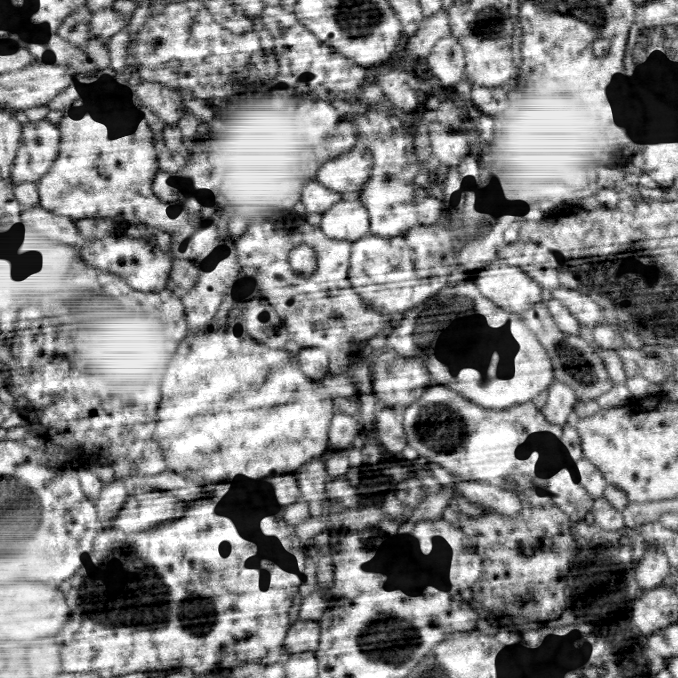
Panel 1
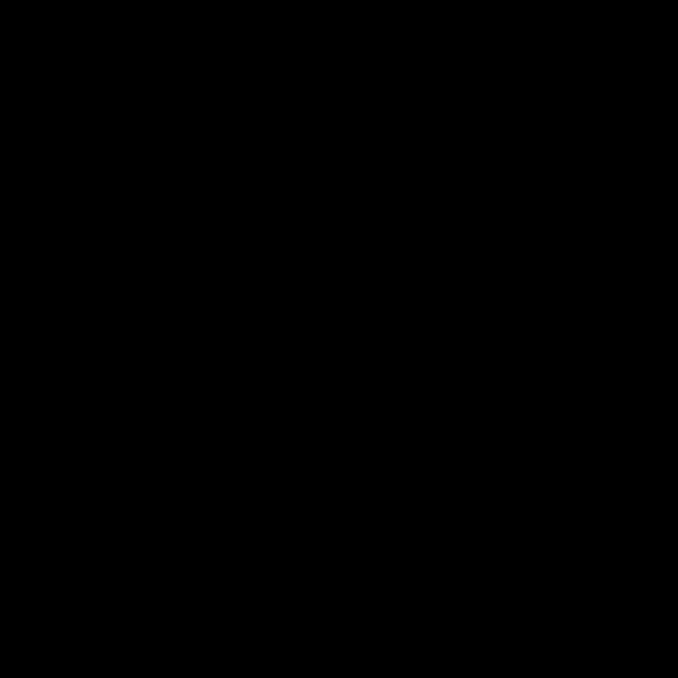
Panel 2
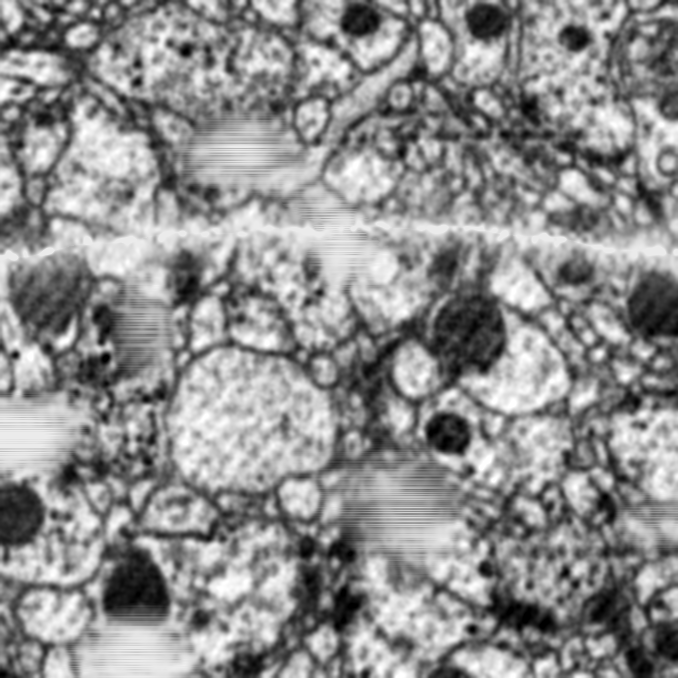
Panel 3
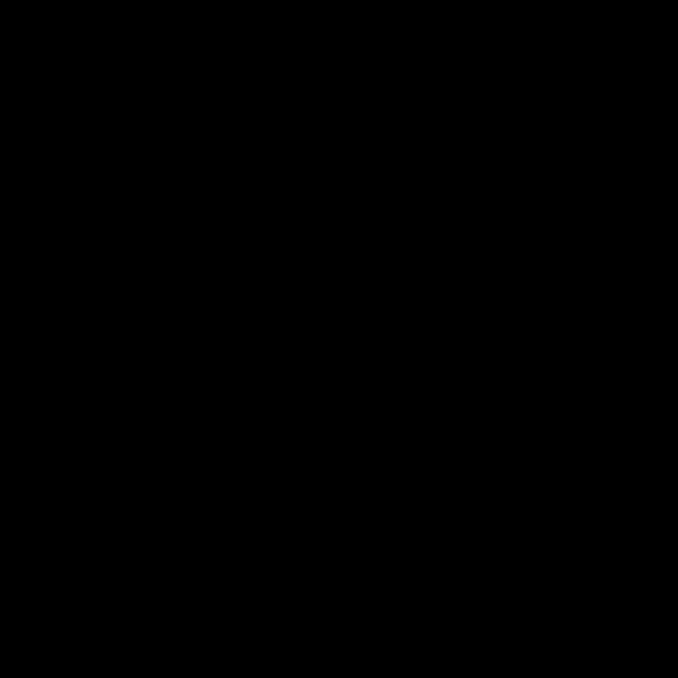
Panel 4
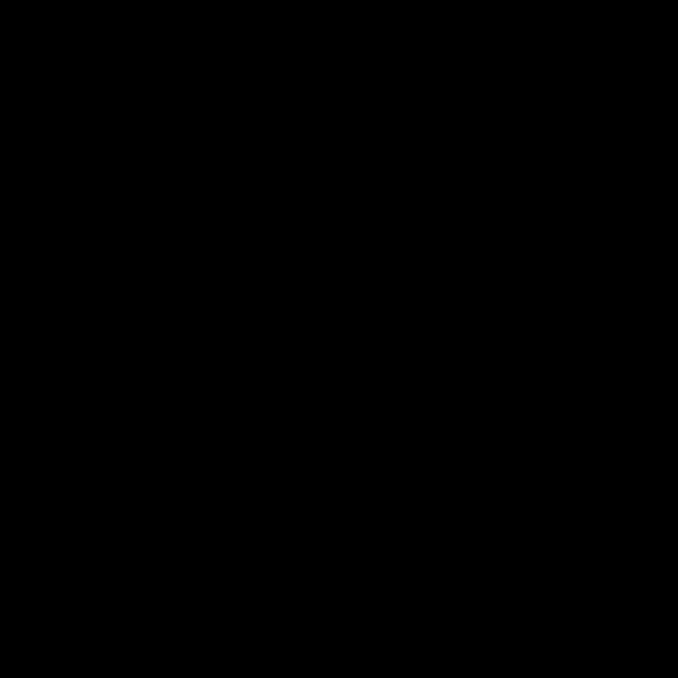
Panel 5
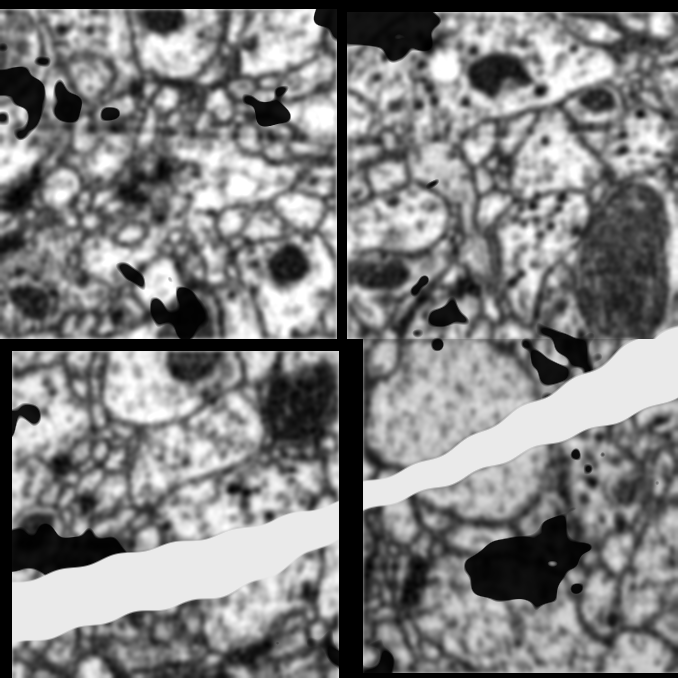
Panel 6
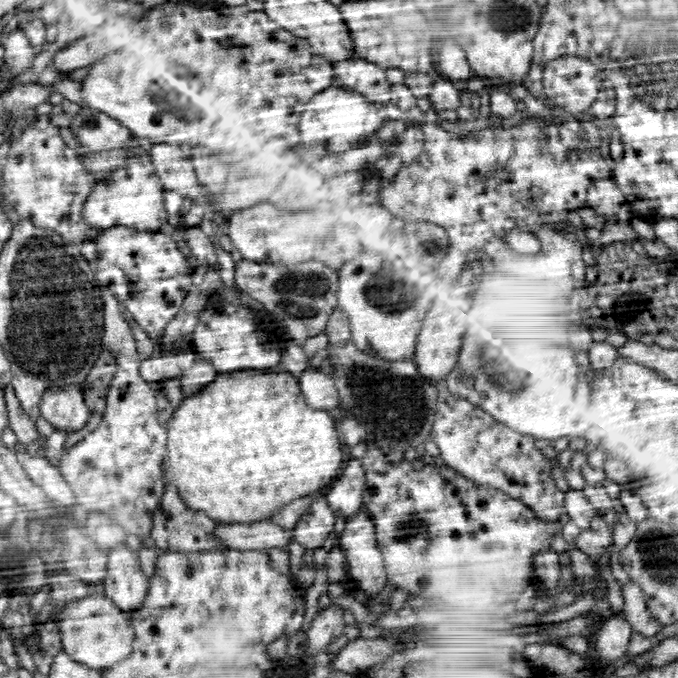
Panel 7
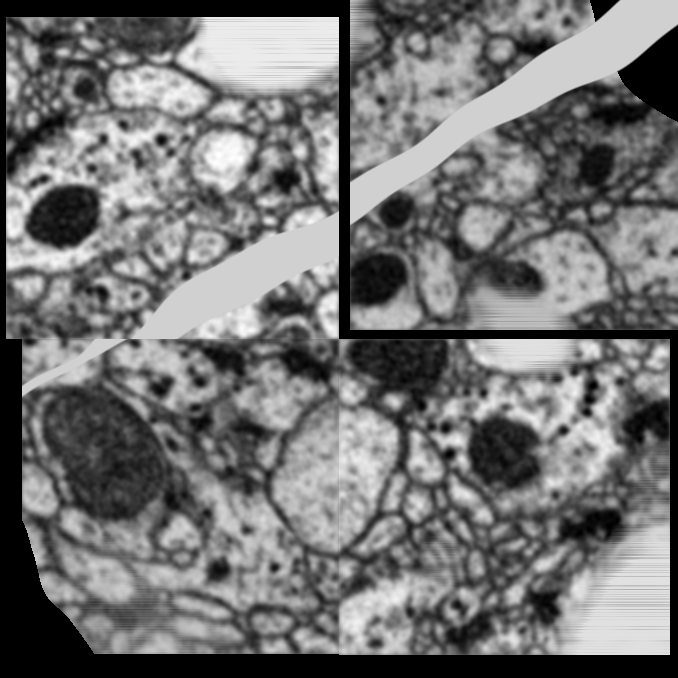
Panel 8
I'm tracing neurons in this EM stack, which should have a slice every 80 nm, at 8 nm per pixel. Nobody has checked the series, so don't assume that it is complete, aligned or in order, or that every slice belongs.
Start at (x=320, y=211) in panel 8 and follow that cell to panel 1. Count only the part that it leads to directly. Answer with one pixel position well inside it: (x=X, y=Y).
(x=348, y=220)

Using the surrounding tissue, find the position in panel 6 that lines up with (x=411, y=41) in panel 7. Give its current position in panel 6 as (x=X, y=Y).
(x=254, y=47)

